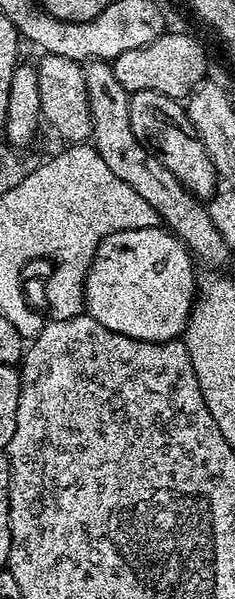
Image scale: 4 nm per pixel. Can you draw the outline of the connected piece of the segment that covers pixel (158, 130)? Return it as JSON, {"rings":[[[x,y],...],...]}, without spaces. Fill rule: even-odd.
{"rings":[[[143,90],[130,97],[130,128],[140,143],[162,160],[170,172],[196,198],[207,200],[217,193],[218,175],[194,124],[188,119],[187,109],[177,99],[162,96],[162,92]]]}

